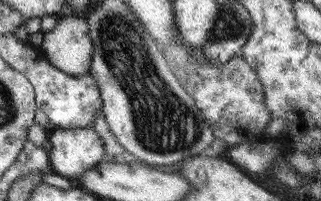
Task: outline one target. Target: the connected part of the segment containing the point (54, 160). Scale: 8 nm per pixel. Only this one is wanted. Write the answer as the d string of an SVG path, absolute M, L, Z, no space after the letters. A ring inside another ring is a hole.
M54 128L48 131L49 171L75 181L105 158L101 138L93 128Z

